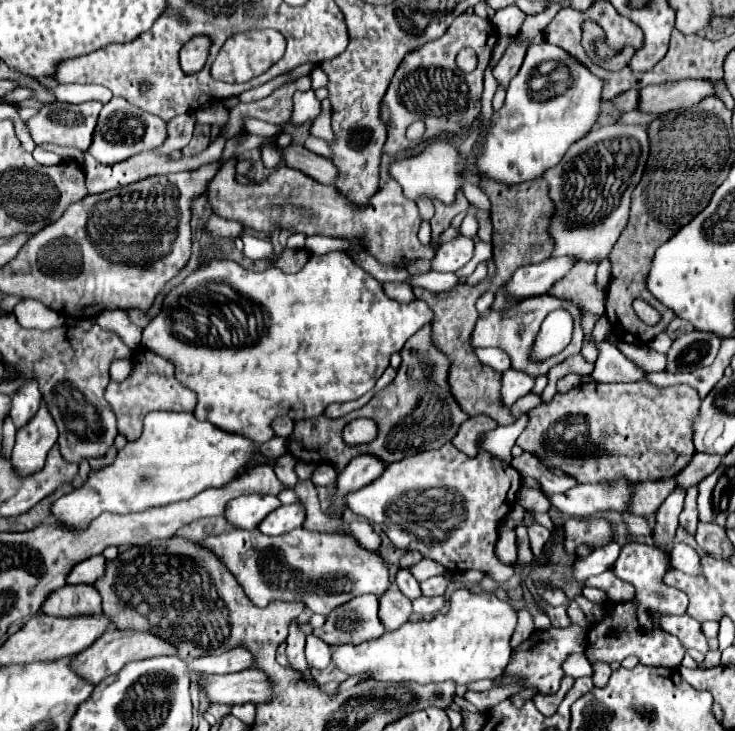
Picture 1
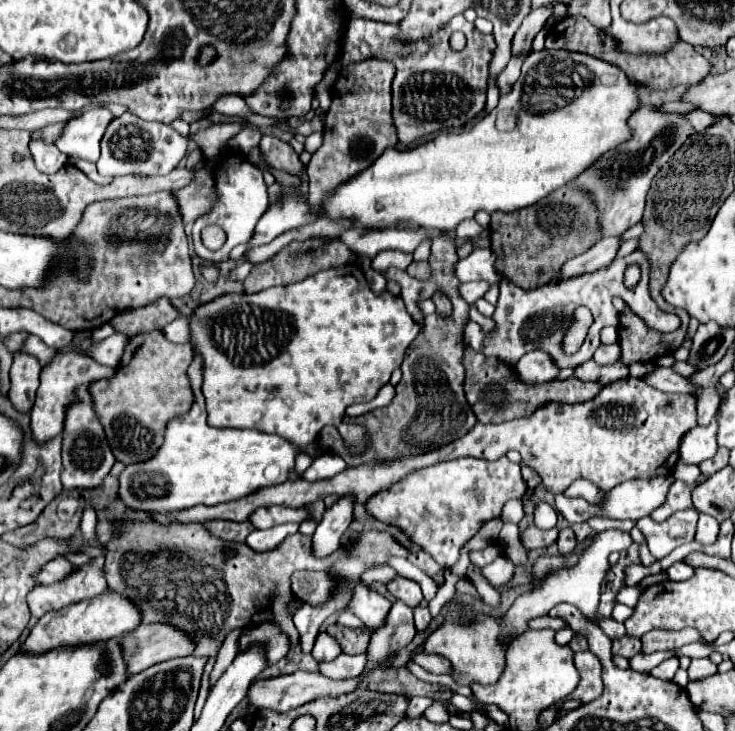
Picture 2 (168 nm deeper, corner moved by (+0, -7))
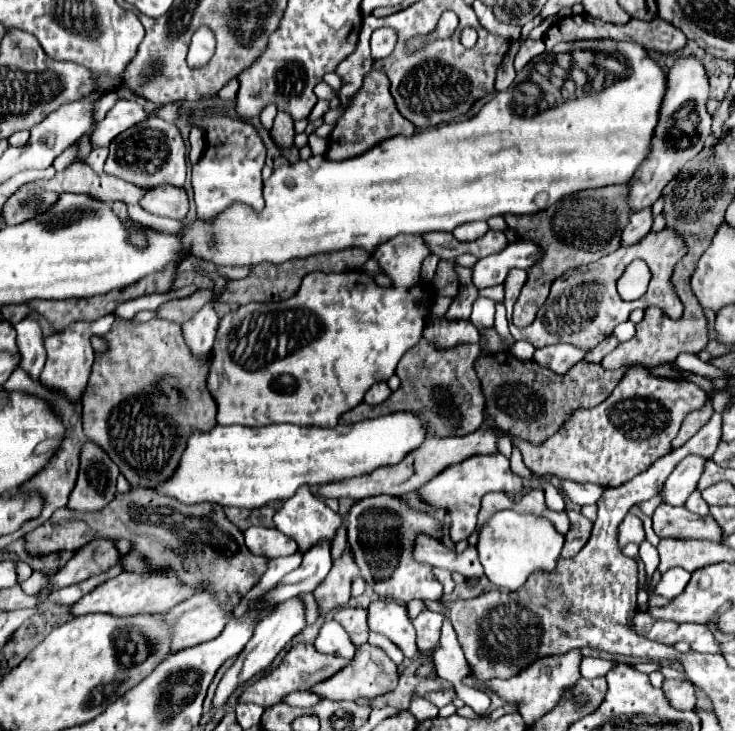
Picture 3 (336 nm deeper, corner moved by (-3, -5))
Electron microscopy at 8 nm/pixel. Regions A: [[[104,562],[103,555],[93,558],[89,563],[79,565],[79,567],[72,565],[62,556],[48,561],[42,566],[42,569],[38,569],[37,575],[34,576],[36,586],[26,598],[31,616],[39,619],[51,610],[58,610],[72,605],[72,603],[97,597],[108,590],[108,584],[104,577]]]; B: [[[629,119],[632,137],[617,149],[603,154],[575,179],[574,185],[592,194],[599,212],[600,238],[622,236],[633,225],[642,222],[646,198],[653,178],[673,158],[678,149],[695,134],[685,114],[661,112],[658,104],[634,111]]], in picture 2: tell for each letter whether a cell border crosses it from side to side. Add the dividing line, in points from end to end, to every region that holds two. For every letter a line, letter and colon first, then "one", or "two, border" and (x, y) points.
A: two, border (74, 566), (73, 570), (62, 580), (50, 584), (36, 584)
B: one

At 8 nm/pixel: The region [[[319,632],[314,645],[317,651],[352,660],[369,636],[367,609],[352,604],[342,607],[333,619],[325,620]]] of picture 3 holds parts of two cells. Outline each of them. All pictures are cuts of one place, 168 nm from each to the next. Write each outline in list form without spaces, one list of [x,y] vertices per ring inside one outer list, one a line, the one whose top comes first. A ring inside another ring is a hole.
[[[351,604],[340,608],[335,613],[333,619],[344,628],[356,648],[359,648],[367,642],[369,636],[367,609],[355,608]]]
[[[326,619],[316,637],[315,648],[320,653],[340,655],[352,660],[357,648],[352,644],[350,636],[334,619]]]

